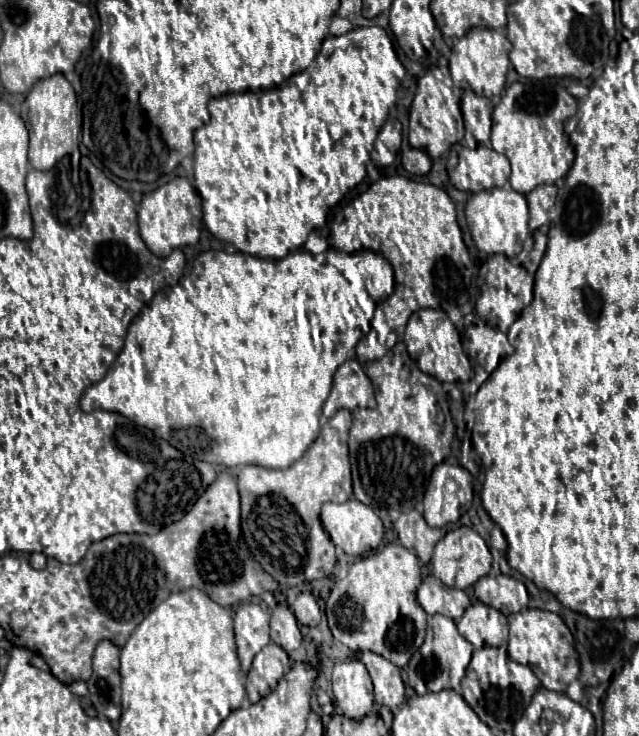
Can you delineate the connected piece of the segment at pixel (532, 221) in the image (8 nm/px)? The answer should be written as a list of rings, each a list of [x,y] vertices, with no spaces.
[[[539,185],[527,195],[529,203],[529,227],[531,231],[539,229],[541,225],[549,223],[549,209],[553,207],[557,197],[557,187],[555,185]]]

